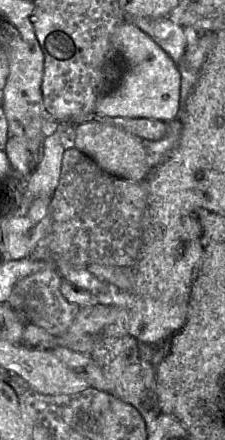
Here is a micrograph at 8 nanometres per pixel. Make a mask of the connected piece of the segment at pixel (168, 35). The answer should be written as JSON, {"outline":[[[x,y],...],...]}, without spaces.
{"outline":[[[130,16],[128,20],[136,25],[143,32],[147,33],[173,59],[181,75],[181,69],[179,68],[178,63],[186,52],[187,42],[184,29],[179,24],[171,21],[167,17],[149,18]]]}

